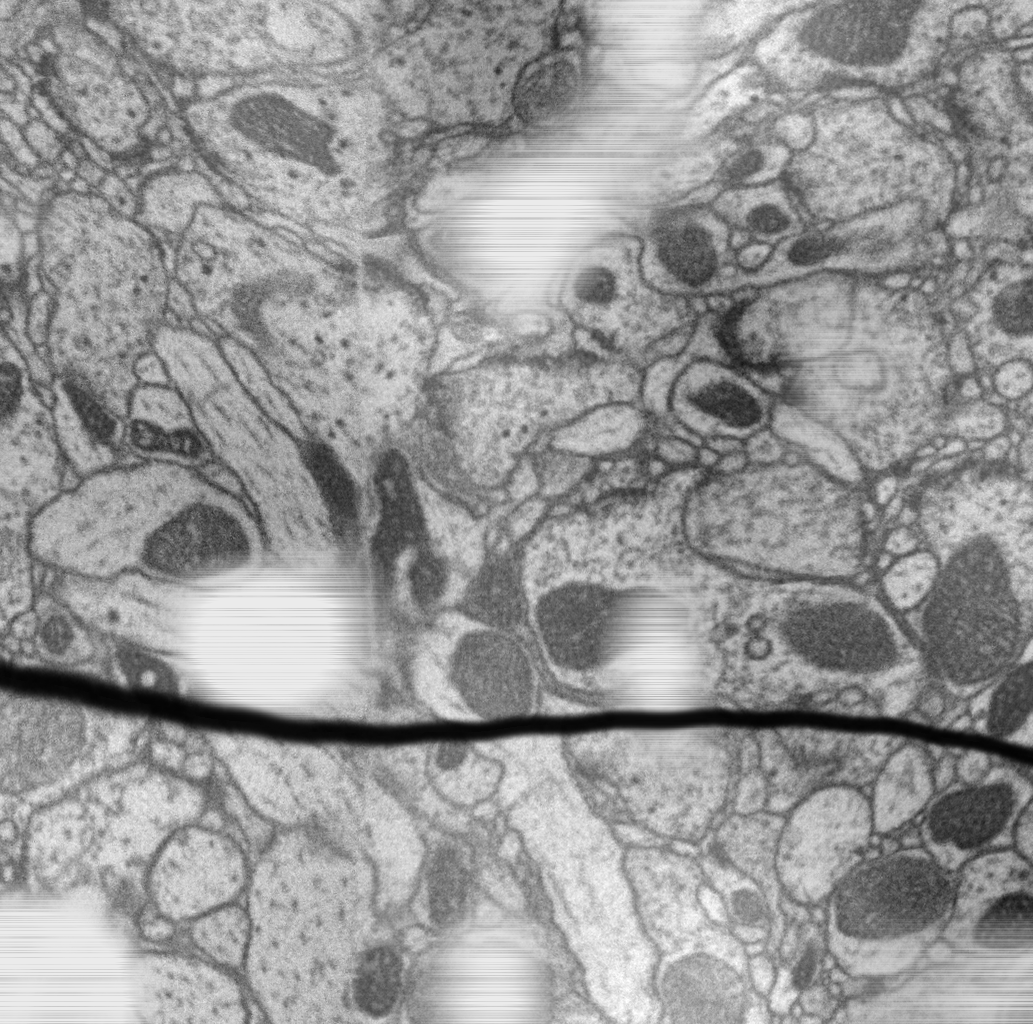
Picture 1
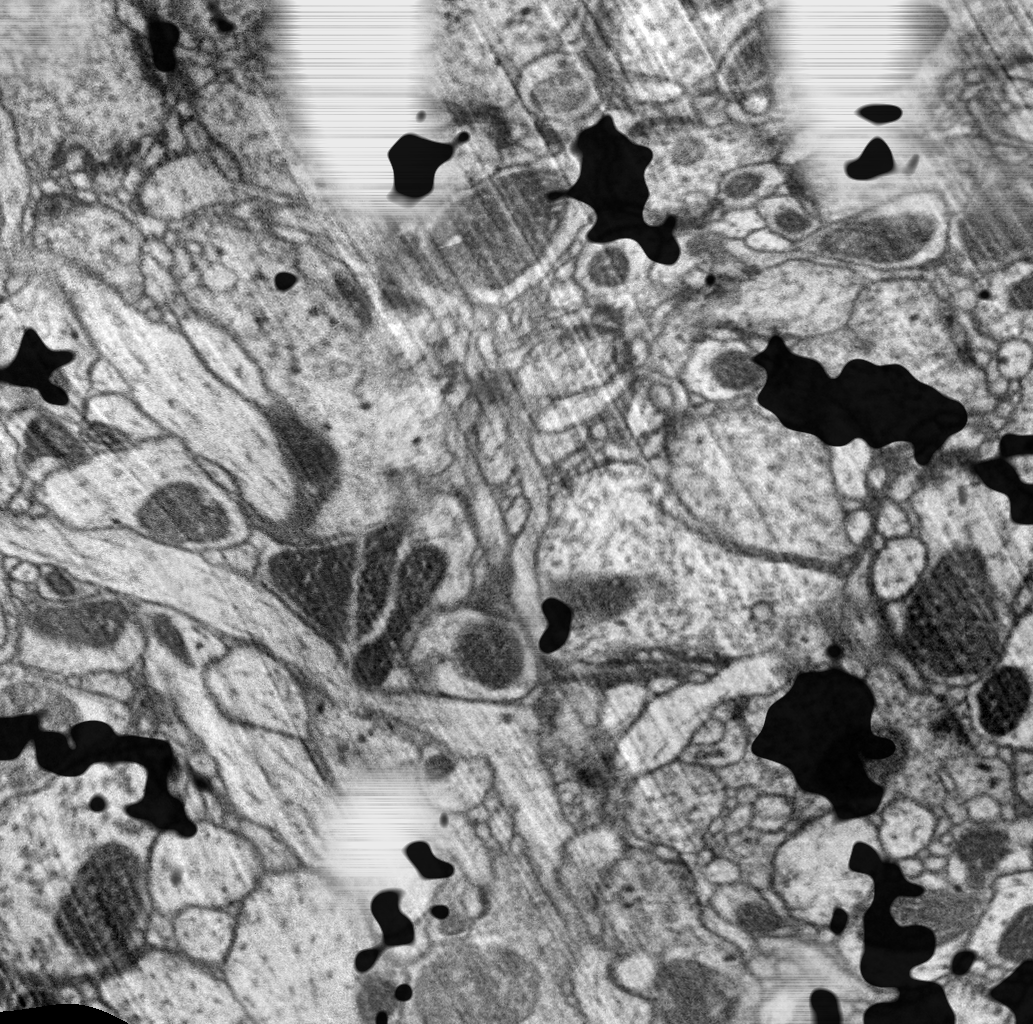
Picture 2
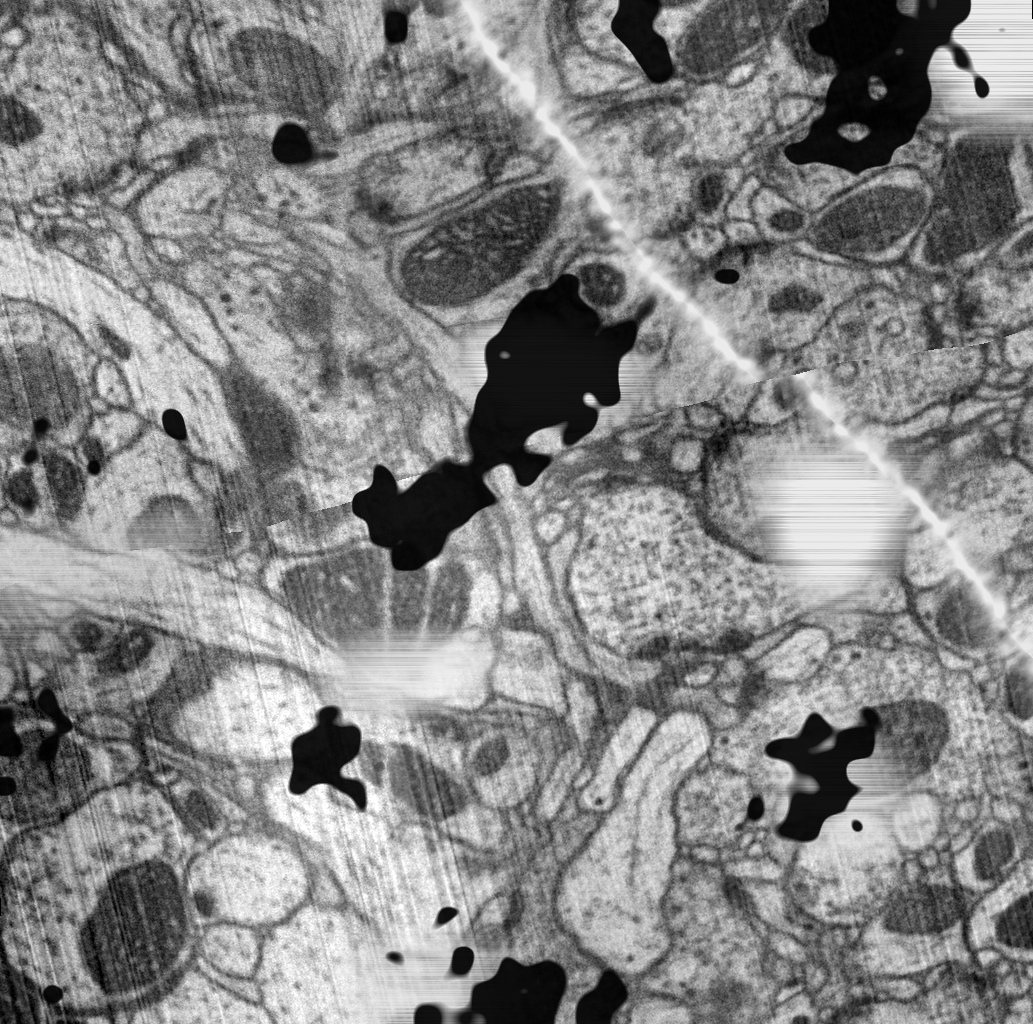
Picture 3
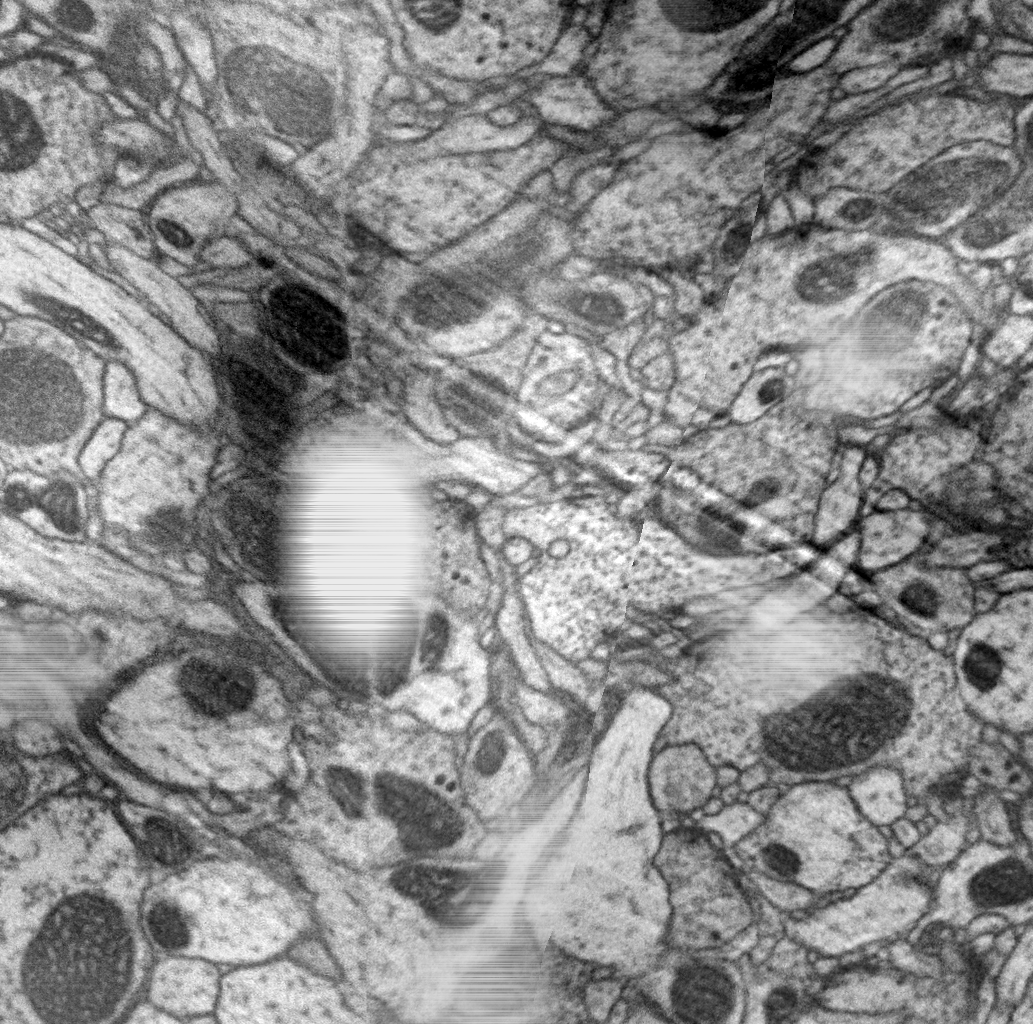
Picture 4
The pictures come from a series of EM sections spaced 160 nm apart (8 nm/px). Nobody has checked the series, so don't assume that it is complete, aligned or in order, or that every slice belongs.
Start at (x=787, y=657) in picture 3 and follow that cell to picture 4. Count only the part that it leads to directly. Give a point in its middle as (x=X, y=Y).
(x=810, y=589)

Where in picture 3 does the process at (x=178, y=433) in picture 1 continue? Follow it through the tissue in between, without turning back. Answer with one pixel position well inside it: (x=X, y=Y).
(x=107, y=434)

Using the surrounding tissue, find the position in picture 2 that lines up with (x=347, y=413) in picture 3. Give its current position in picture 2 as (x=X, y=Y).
(x=378, y=412)

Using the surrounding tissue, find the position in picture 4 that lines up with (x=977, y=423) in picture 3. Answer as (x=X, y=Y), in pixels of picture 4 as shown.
(x=948, y=416)

